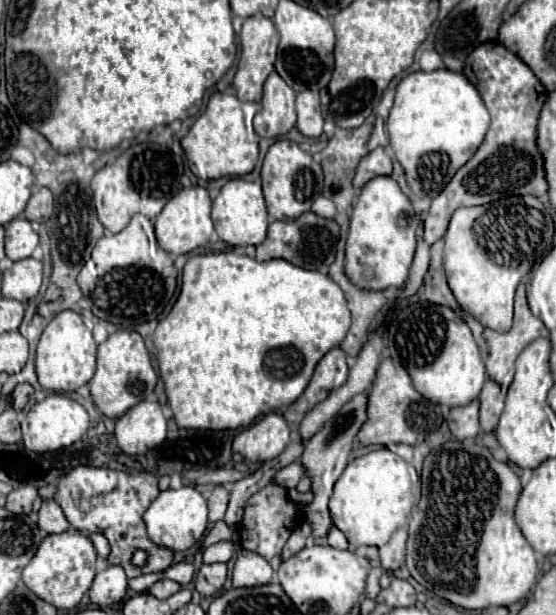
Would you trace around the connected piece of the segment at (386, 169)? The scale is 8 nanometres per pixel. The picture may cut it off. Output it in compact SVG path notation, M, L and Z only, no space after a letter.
M375 148L373 152L369 152L361 164L357 166L357 174L355 174L355 180L353 180L353 186L355 188L361 188L365 186L371 178L375 176L391 176L393 172L393 162L391 158L385 154L383 148Z

